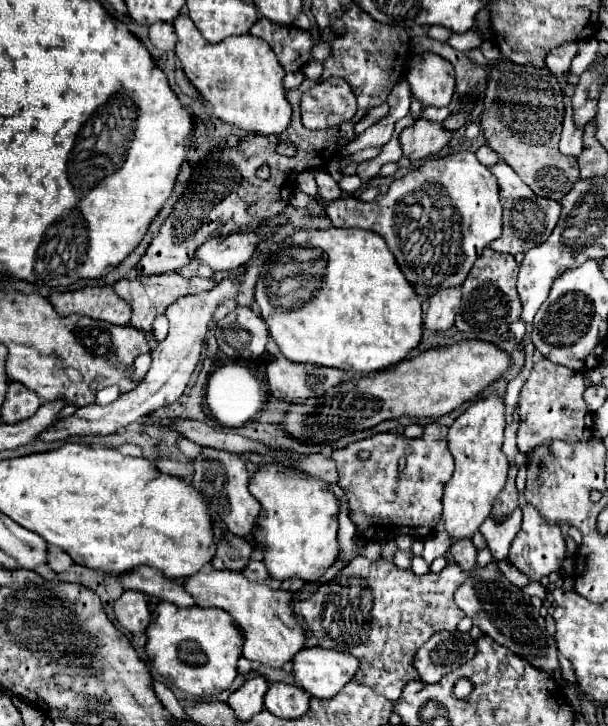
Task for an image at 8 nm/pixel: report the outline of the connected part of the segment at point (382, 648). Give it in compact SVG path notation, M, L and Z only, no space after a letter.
M364 556L354 558L344 570L338 574L338 582L330 582L318 588L316 594L312 594L306 600L300 600L294 604L294 612L304 618L308 628L318 638L318 644L322 648L330 650L342 650L360 660L360 668L356 674L358 684L366 684L378 694L386 696L388 700L396 702L402 694L402 688L418 680L418 672L414 672L414 656L418 648L440 630L456 630L458 622L464 618L464 612L454 604L454 590L462 584L462 580L468 578L468 572L458 568L456 564L448 564L440 574L424 574L416 576L412 570L400 570L390 560L378 558L368 560Z

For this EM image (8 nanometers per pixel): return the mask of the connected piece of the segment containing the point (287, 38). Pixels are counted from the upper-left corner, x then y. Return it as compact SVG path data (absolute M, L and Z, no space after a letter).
M262 18L252 26L250 34L270 44L286 72L302 70L312 60L310 50L314 46L314 40L306 30L286 28Z

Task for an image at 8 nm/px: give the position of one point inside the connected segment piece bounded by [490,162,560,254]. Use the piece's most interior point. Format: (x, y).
(528, 219)

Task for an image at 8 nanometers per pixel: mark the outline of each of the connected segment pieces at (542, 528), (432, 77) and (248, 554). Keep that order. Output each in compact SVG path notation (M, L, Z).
M526 504L524 516L522 516L522 528L516 534L510 546L510 552L508 552L510 564L514 564L530 580L540 580L552 572L558 572L564 558L566 558L566 540L564 540L560 526L546 522L546 518L542 518L534 506Z
M438 54L416 56L406 72L406 78L414 98L422 104L422 108L444 108L450 104L456 92L454 66Z
M214 520L214 542L216 542L216 558L212 560L212 568L216 570L230 570L240 572L246 568L246 564L252 558L252 546L228 532L228 528L222 524L222 520Z

